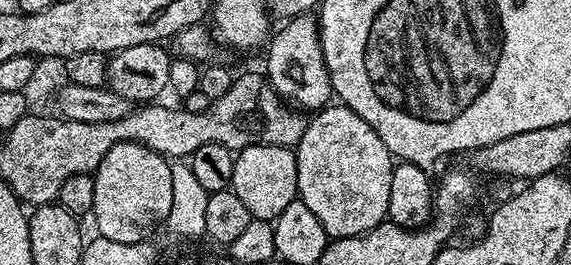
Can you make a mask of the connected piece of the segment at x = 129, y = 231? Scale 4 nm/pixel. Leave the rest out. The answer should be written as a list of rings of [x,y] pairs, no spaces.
[[[128,143],[123,146],[122,151],[119,148],[110,150],[106,155],[106,159],[102,159],[102,163],[96,168],[94,174],[96,179],[96,186],[94,187],[94,207],[90,214],[91,220],[96,220],[96,230],[95,232],[99,236],[105,237],[106,239],[112,239],[117,243],[128,243],[128,244],[138,244],[140,242],[147,242],[152,236],[151,233],[155,231],[156,228],[163,226],[167,222],[168,216],[170,215],[171,203],[174,201],[174,190],[171,186],[171,169],[172,165],[168,163],[160,163],[164,165],[140,165],[140,153],[142,154],[141,146],[135,143]]]

